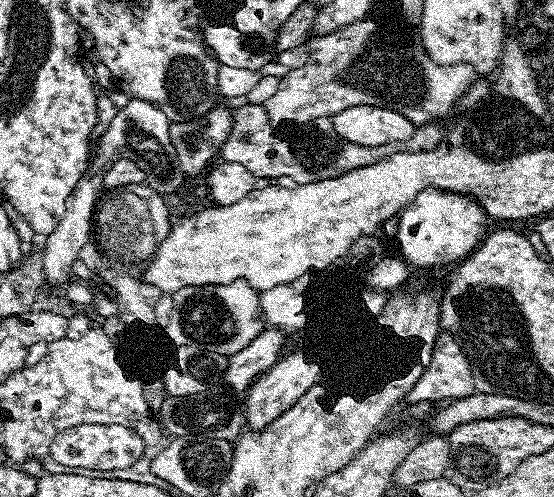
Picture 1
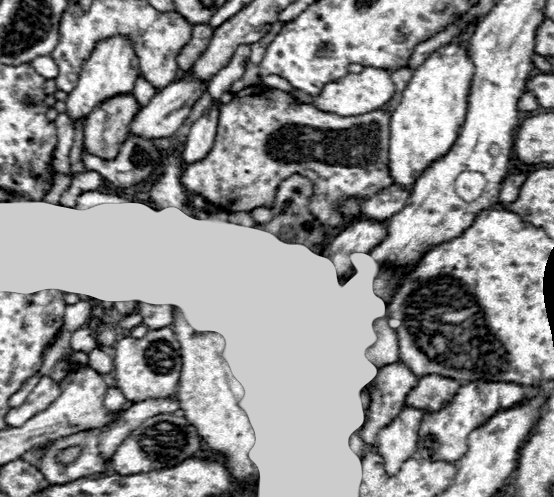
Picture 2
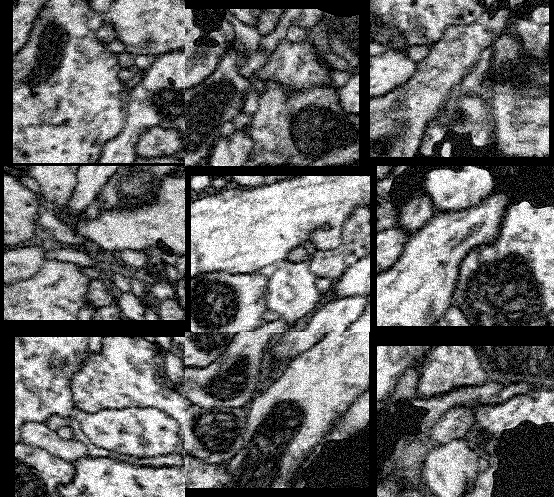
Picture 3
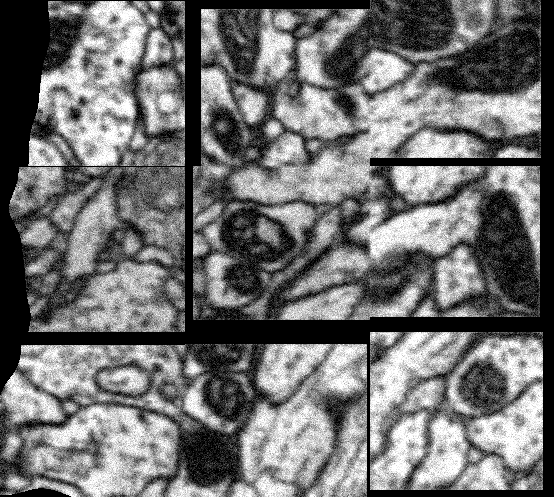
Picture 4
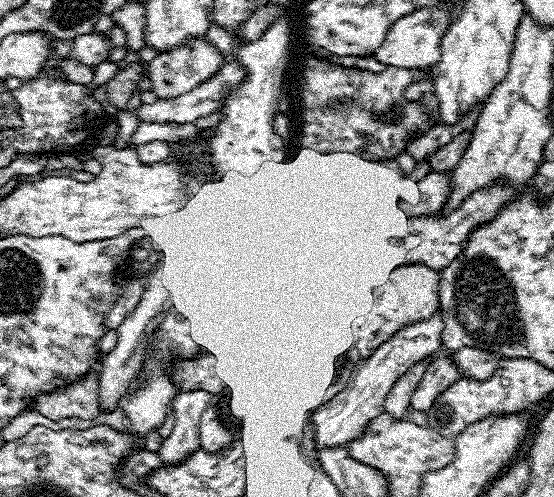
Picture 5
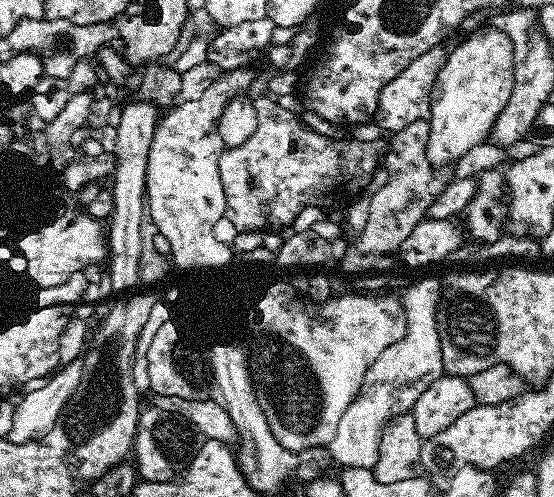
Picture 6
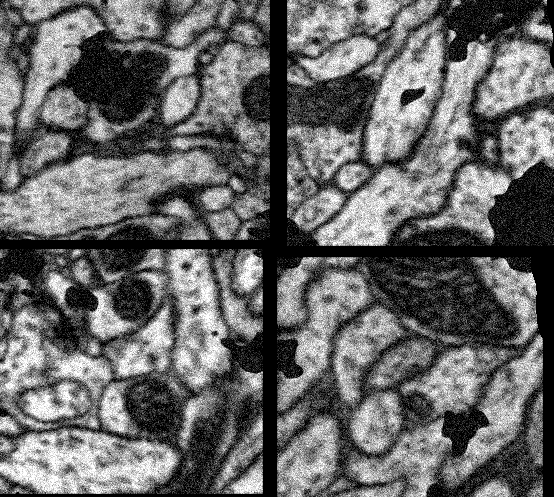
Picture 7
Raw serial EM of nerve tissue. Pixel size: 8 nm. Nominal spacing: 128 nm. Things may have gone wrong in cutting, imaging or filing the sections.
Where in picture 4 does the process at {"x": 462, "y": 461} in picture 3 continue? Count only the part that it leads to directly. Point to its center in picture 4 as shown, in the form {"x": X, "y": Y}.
{"x": 447, "y": 455}

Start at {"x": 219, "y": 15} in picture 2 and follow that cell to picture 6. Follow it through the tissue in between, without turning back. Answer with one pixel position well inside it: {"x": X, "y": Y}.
{"x": 234, "y": 48}

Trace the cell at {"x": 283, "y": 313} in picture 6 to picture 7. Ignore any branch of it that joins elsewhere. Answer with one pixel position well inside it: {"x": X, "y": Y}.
{"x": 329, "y": 300}

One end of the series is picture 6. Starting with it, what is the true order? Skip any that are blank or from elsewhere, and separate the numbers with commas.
6, 5, 2, 7, 3, 1, 4

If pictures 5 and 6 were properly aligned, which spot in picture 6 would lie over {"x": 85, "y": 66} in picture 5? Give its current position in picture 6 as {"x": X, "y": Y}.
{"x": 58, "y": 109}

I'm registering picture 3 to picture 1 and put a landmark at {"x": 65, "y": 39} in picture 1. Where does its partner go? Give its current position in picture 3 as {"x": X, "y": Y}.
{"x": 86, "y": 26}

